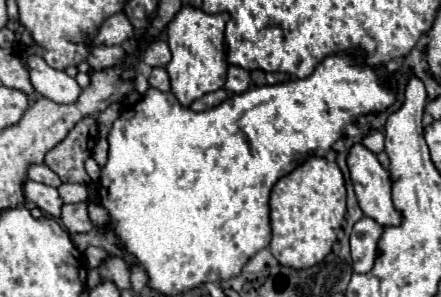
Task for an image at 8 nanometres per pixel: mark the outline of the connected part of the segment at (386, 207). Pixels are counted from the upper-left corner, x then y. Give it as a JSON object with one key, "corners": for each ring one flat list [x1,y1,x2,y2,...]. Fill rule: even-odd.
{"corners":[[354,144,348,150,346,164,362,212,372,216,380,226,400,224,400,214,392,206,390,176,380,166,376,154,362,144]]}

